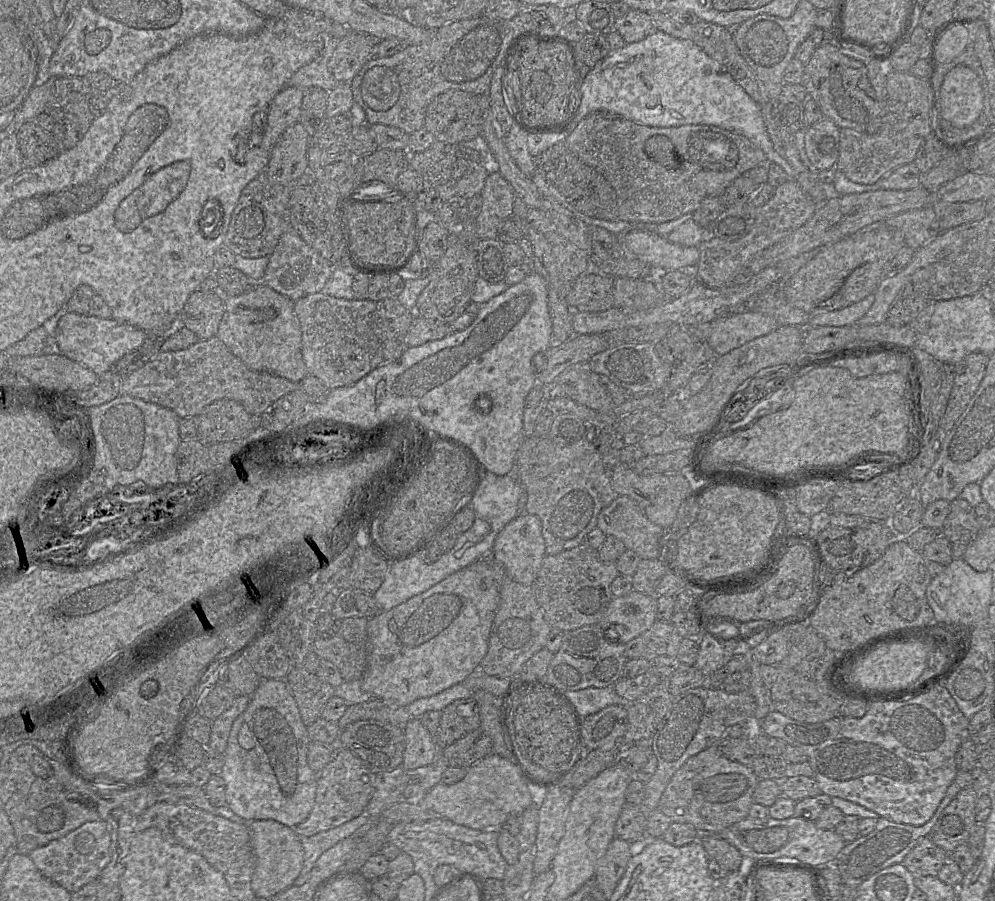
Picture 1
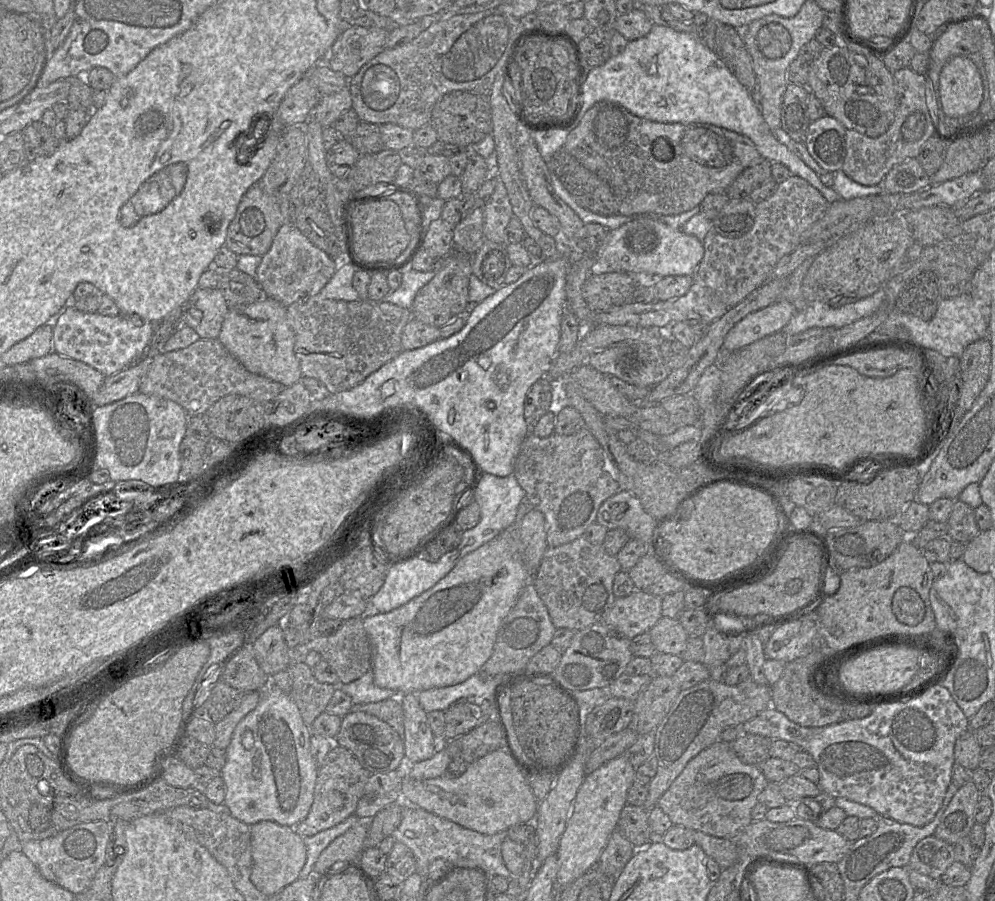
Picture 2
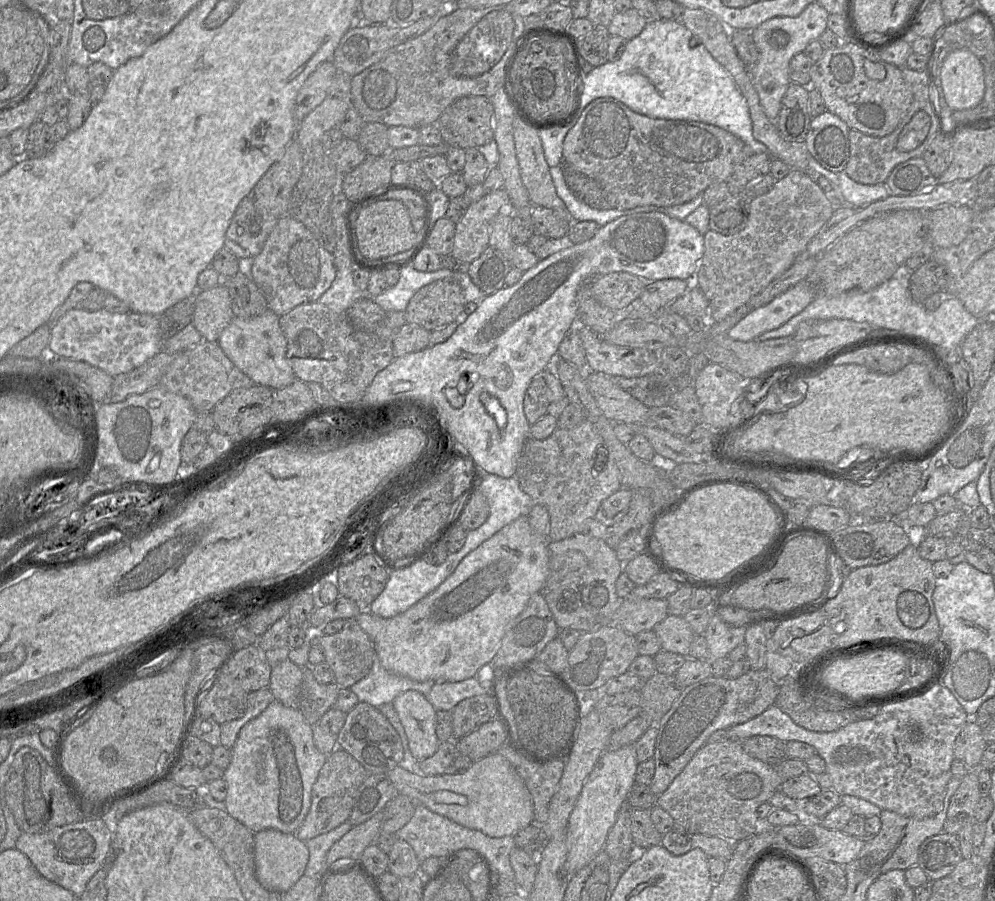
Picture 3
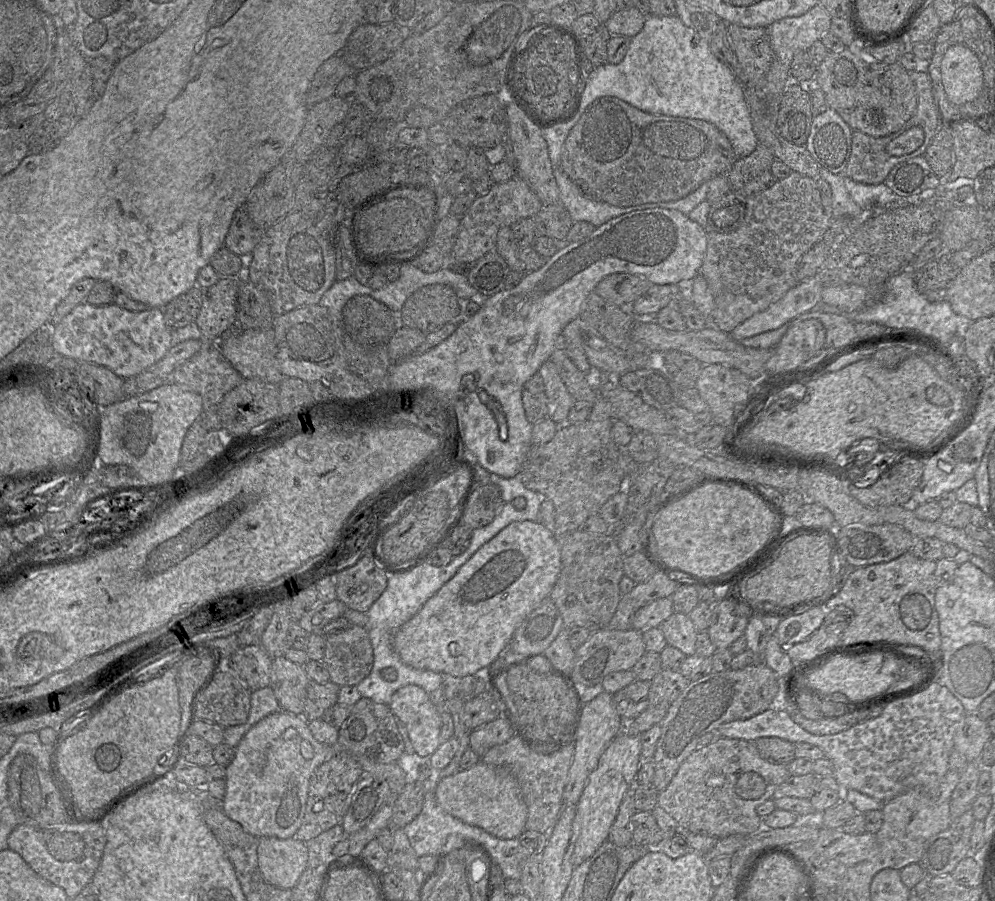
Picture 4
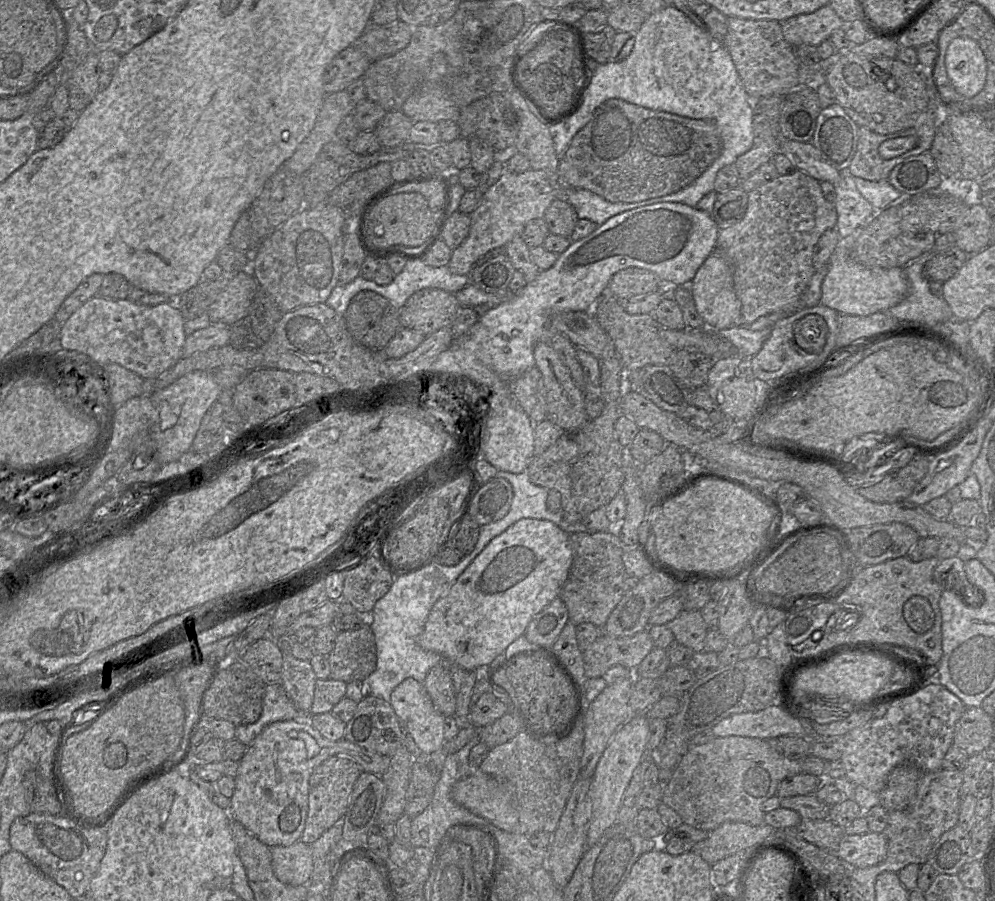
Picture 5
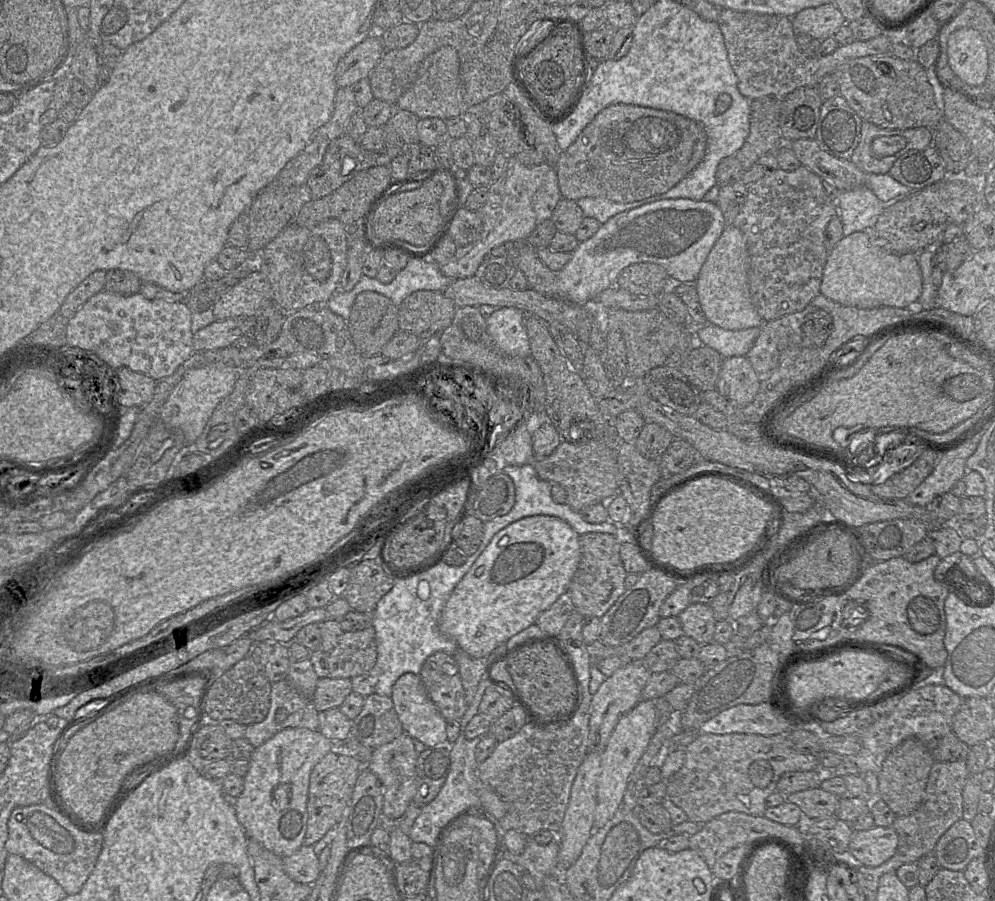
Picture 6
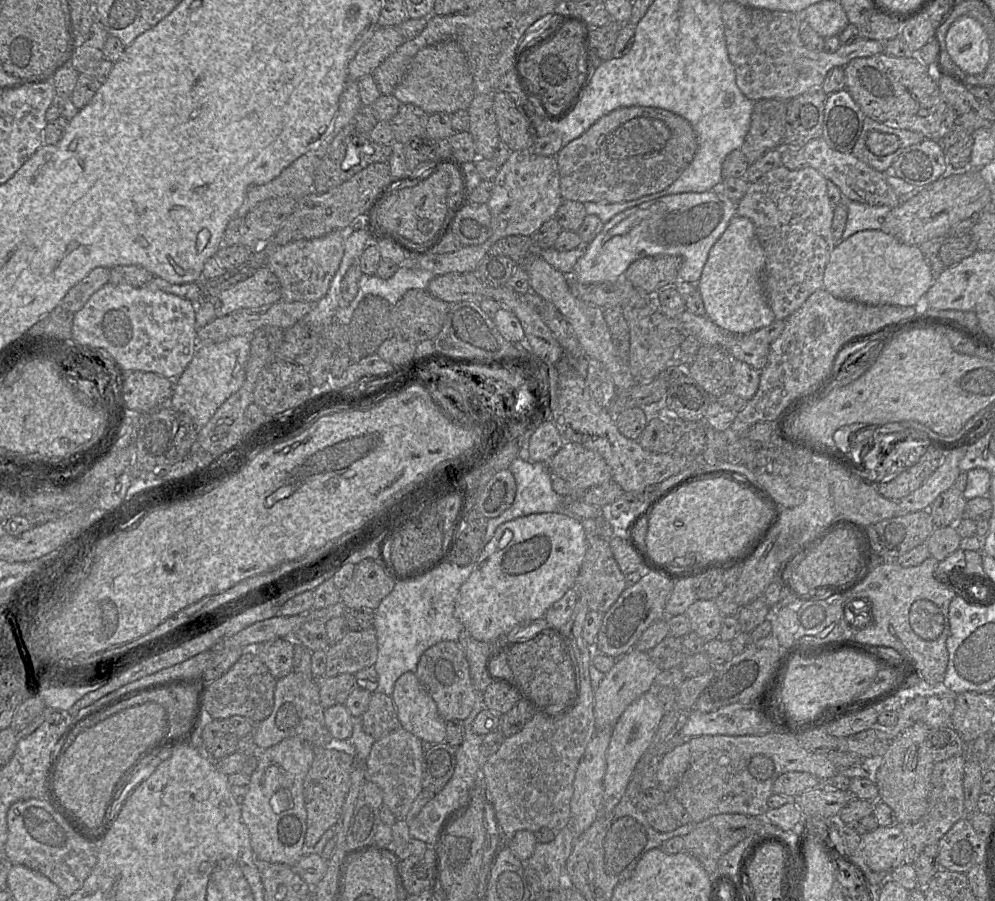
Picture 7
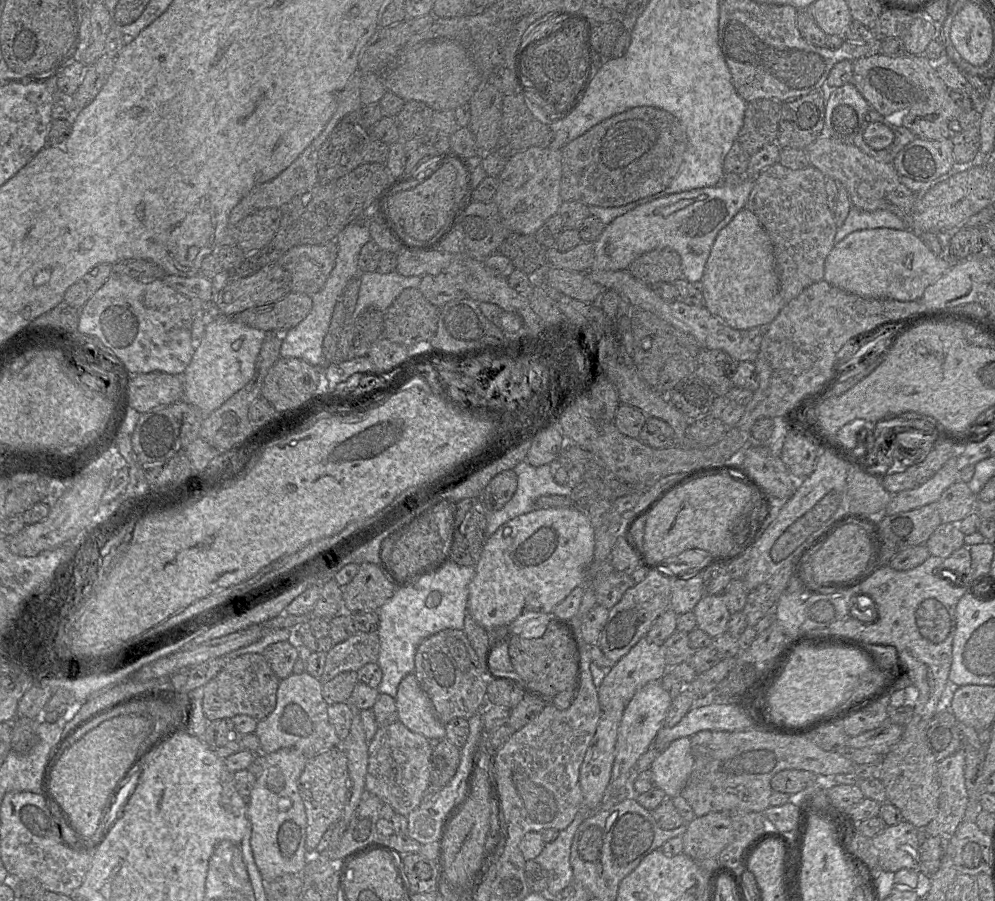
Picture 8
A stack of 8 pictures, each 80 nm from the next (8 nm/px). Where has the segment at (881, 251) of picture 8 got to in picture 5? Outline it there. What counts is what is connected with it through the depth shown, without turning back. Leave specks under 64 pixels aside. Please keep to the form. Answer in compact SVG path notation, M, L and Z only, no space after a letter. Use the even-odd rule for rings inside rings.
M856 234L841 238L828 262L828 271L822 282L821 304L839 314L866 316L888 311L899 304L908 293L908 281L904 268L880 268L865 266L853 258Z

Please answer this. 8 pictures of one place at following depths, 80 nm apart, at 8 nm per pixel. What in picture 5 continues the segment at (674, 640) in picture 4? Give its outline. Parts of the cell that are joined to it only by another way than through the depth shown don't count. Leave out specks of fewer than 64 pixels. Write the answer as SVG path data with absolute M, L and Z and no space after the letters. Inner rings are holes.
M682 610L671 622L661 625L668 625L674 634L675 641L689 647L694 652L704 651L704 639L706 637L708 627L700 610Z

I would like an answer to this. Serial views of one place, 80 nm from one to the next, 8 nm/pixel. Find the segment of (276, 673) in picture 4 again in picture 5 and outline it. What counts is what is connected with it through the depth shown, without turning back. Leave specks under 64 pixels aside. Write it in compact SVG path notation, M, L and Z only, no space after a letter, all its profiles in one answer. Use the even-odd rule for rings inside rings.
M284 645L281 683L294 705L303 713L310 713L317 677L309 661L295 658Z

